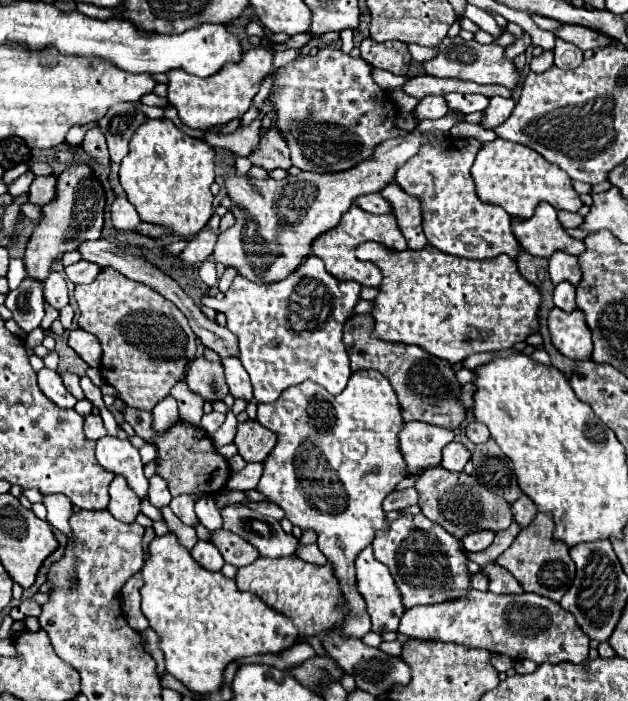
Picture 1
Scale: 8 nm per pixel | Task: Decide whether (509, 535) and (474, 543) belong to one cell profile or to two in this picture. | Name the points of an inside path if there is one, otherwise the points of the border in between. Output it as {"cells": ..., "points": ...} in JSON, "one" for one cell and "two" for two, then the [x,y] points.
{"cells":"two","points":[[464,550],[470,553],[478,553],[486,550],[492,544],[495,538],[495,533]]}

